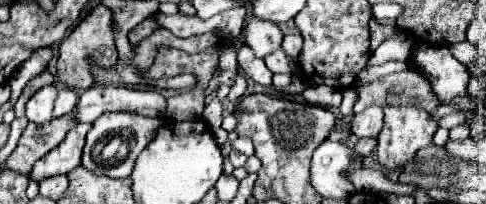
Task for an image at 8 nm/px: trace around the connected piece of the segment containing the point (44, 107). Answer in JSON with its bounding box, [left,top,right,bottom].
[27,85,57,125]

